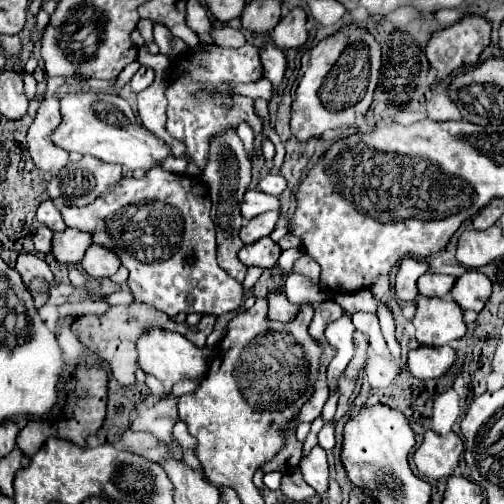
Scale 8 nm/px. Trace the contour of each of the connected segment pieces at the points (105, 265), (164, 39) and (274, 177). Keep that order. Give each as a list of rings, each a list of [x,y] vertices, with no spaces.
[[[93,244],[83,260],[81,260],[85,272],[93,278],[111,278],[119,266],[121,266],[121,260],[117,260],[117,254],[109,252],[109,248],[101,248],[99,244]]]
[[[155,24],[155,30],[153,30],[153,36],[155,36],[155,44],[161,48],[161,54],[169,54],[171,52],[171,46],[169,46],[169,42],[171,42],[171,32],[165,28],[165,26],[161,26],[161,24]]]
[[[267,174],[267,176],[259,182],[257,188],[259,188],[261,192],[265,192],[265,194],[279,196],[279,194],[287,188],[287,182],[285,182],[285,178],[283,178],[281,174]]]

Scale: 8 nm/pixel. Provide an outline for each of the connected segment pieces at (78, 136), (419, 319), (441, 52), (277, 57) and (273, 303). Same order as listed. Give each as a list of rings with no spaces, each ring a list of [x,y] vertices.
[[[103,92],[65,94],[61,98],[61,116],[63,122],[59,128],[53,130],[51,142],[67,152],[89,154],[103,162],[127,166],[129,170],[137,168],[149,170],[155,166],[157,160],[169,156],[167,144],[137,122],[129,102],[119,94],[103,94]]]
[[[419,296],[417,312],[413,316],[415,338],[421,346],[445,346],[461,338],[467,330],[463,312],[453,298]]]
[[[467,14],[457,24],[449,26],[445,30],[433,32],[433,36],[431,36],[429,44],[427,44],[427,60],[437,70],[437,78],[443,80],[449,74],[461,70],[463,66],[477,64],[481,50],[489,44],[489,36],[491,36],[489,20],[485,16],[477,16],[477,14]]]
[[[267,44],[259,48],[261,52],[261,64],[263,64],[263,76],[273,82],[273,86],[279,86],[283,72],[285,72],[285,54],[275,44]]]
[[[283,288],[269,290],[267,296],[265,296],[265,300],[267,300],[267,308],[269,308],[269,312],[267,312],[269,320],[273,320],[273,322],[283,322],[283,324],[289,322],[289,320],[293,320],[293,316],[297,316],[297,312],[299,312],[301,306],[303,306],[303,304],[291,302],[291,300],[287,298],[287,294],[285,294]]]

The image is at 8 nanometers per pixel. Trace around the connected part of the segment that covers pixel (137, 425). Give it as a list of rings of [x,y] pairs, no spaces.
[[[163,394],[153,406],[147,404],[147,400],[141,400],[137,404],[137,418],[131,422],[131,430],[143,430],[153,434],[157,440],[165,442],[169,448],[173,448],[173,426],[179,420],[177,412],[177,396]]]

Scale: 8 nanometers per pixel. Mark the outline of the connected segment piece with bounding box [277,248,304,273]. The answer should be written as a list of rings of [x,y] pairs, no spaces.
[[[291,248],[286,251],[282,251],[277,264],[286,272],[290,272],[293,268],[295,261],[304,254],[302,248]]]

